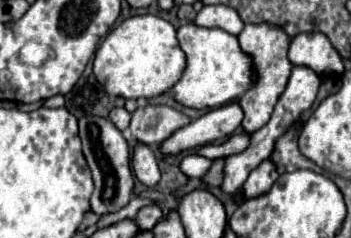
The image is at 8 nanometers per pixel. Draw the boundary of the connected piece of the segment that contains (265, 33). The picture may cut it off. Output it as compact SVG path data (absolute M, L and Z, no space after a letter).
M250 23L242 29L238 39L240 39L242 51L246 51L254 59L254 65L260 73L260 79L256 81L256 85L240 97L240 105L242 105L244 115L246 115L242 121L242 129L248 135L252 135L262 125L268 123L268 119L274 111L274 105L276 105L278 97L282 95L282 91L286 89L286 83L290 79L290 71L292 71L292 63L288 61L290 37L286 35L286 31L282 27L272 27L272 23Z

